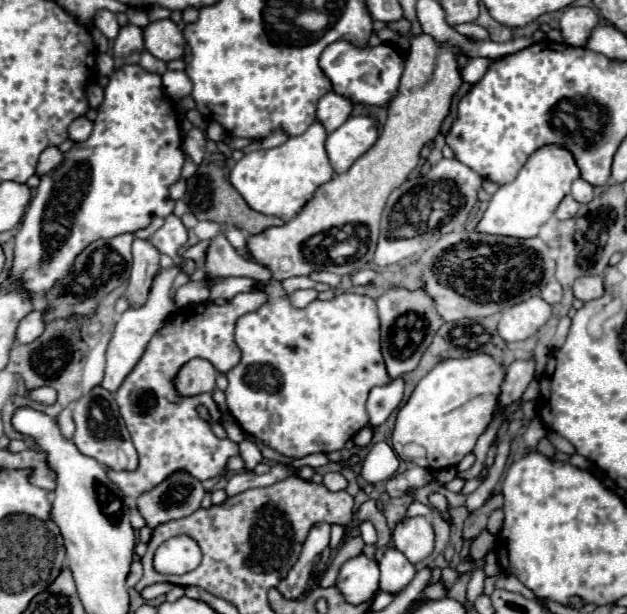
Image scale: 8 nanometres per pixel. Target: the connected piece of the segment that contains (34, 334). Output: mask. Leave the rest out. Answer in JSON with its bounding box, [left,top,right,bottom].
[16,310,46,344]

